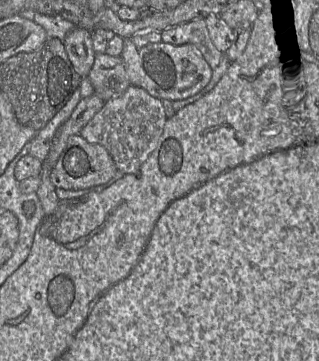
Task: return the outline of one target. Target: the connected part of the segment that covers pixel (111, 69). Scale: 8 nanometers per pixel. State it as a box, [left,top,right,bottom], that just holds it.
[88,53,131,102]

